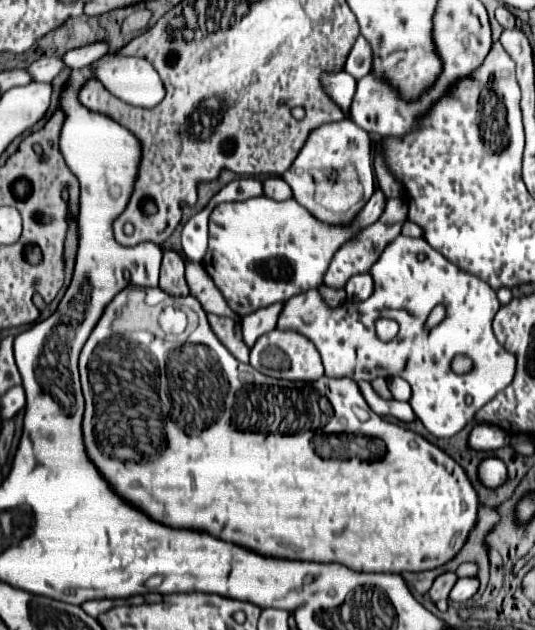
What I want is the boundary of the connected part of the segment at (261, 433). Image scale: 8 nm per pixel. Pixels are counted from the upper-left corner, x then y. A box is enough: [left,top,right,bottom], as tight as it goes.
[79,291,479,573]

